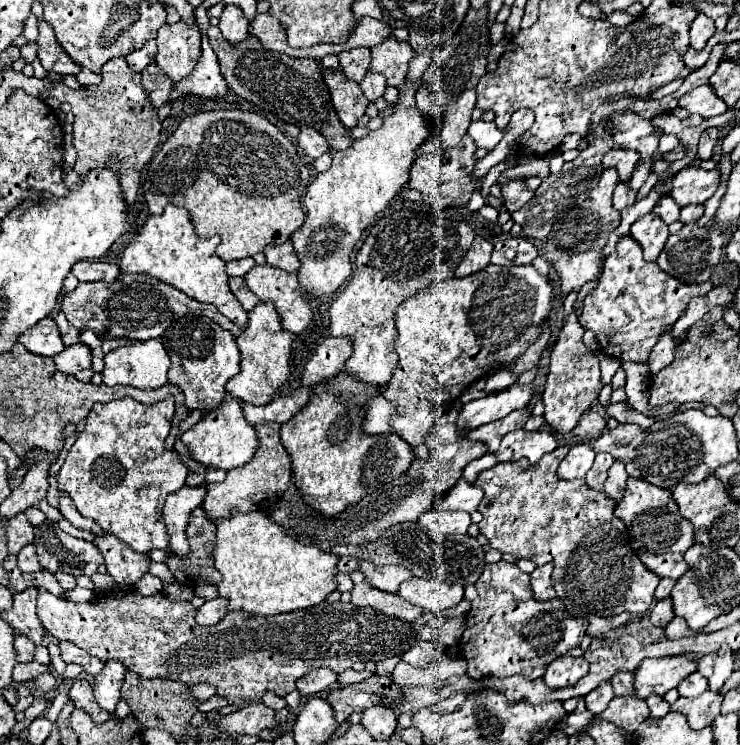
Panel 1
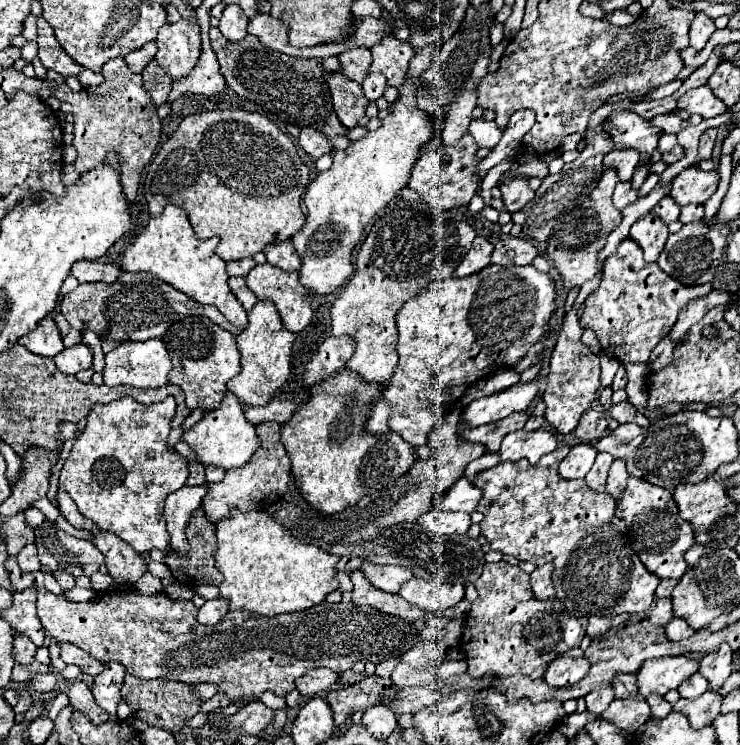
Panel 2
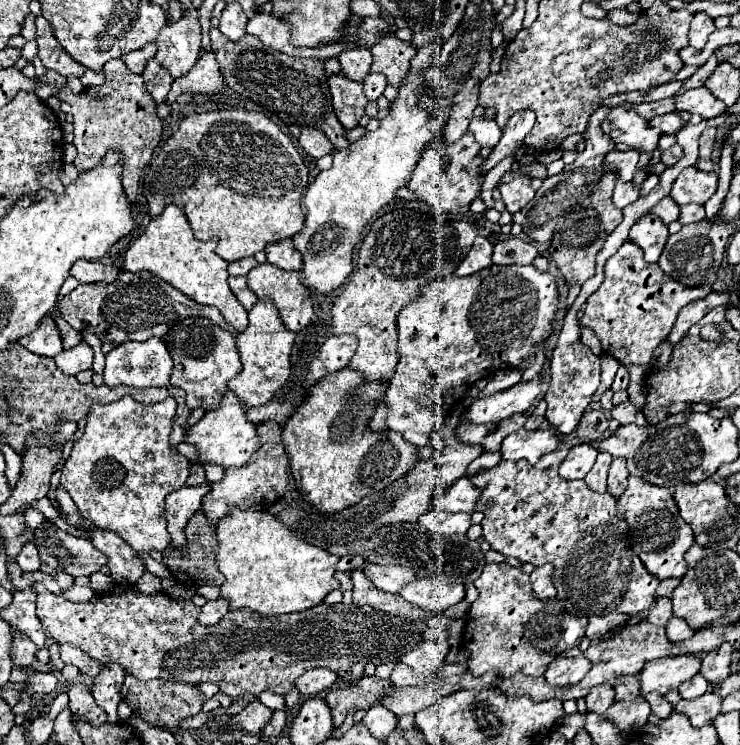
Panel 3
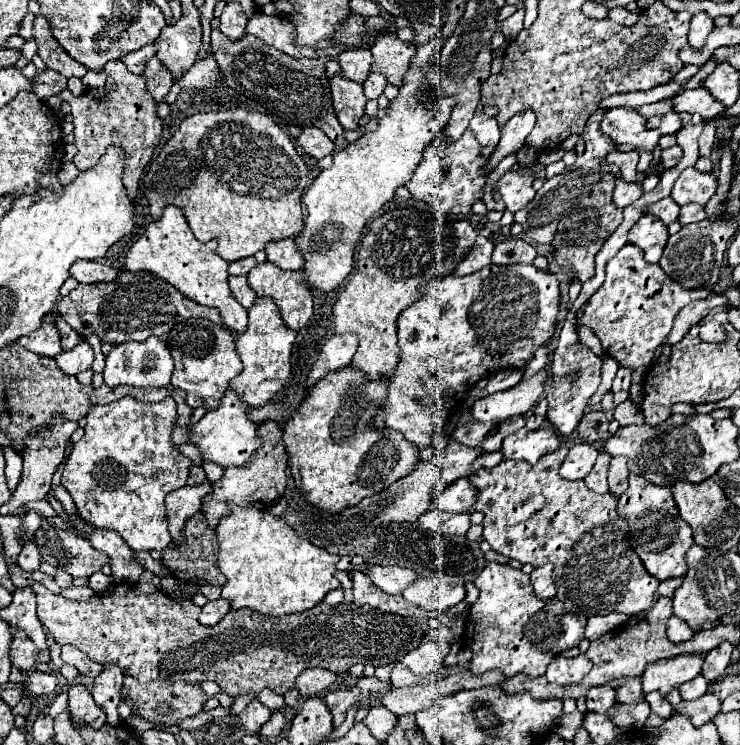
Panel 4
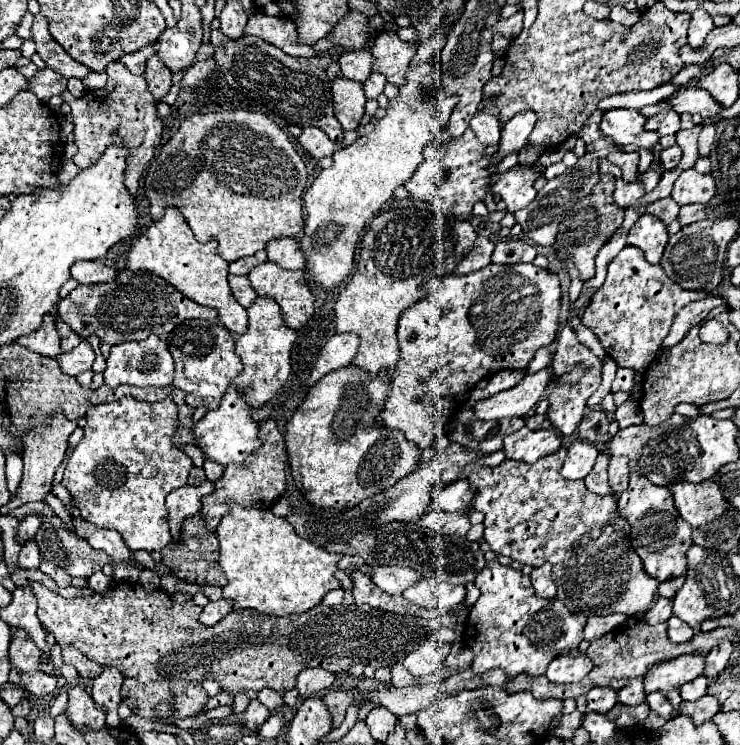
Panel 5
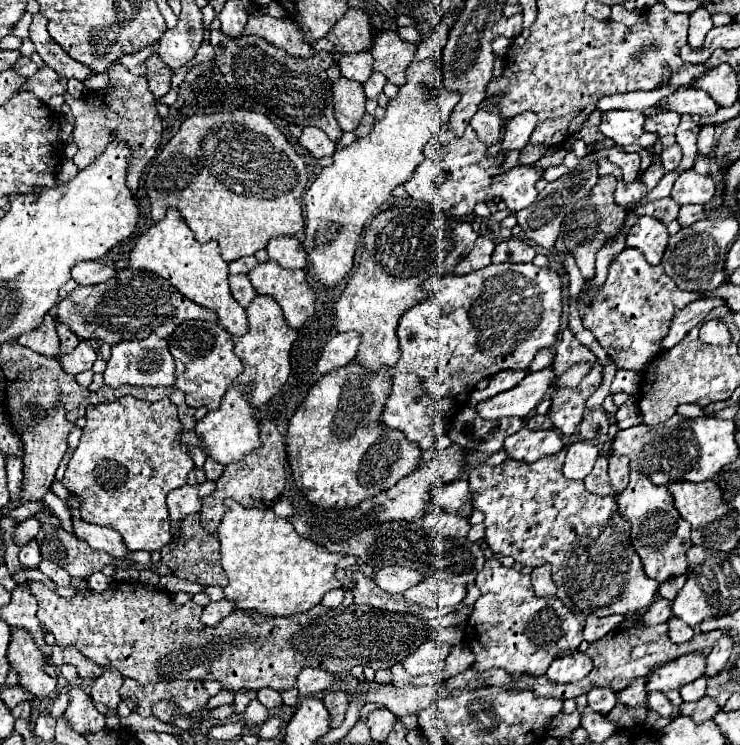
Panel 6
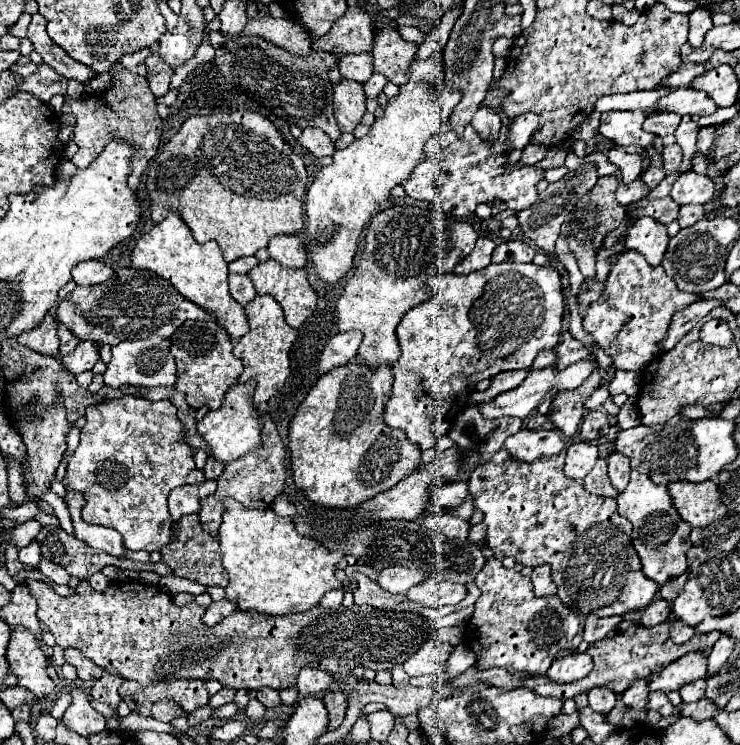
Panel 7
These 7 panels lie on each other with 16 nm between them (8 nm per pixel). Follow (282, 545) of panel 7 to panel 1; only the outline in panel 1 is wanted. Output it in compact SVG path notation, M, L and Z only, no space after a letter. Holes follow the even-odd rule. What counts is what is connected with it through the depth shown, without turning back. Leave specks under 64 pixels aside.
M236 512L236 514L232 514L232 518L222 518L222 520L218 520L218 522L216 522L216 528L218 528L218 532L216 532L216 542L214 542L212 558L214 558L214 566L216 566L216 568L220 570L220 574L222 574L222 582L218 584L218 596L222 596L222 598L228 600L228 610L244 610L244 612L258 614L258 616L272 616L272 614L282 614L282 612L294 612L294 610L302 610L302 608L310 608L310 606L320 604L330 592L336 590L336 580L334 580L334 576L338 574L338 566L336 566L336 564L338 564L338 556L334 556L334 554L330 554L330 552L322 552L322 550L316 548L316 546L304 546L304 544L300 544L298 540L286 536L286 534L280 530L280 526L276 526L264 512L246 512L246 514Z

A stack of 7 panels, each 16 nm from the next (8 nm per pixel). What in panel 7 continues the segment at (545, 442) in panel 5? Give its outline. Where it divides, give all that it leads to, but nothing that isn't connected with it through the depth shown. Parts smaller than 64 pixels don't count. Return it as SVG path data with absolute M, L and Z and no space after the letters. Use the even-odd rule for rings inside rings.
M556 428L550 430L520 430L504 442L504 448L510 452L510 458L534 462L542 456L552 456L556 452L562 452L564 442L562 434L556 432Z

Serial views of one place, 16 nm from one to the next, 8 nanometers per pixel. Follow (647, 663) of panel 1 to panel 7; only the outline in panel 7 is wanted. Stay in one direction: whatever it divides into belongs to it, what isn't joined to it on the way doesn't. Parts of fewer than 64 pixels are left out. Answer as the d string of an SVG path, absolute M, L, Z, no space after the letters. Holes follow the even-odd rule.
M690 652L680 660L674 660L674 664L656 670L648 678L648 690L662 690L662 692L680 690L684 684L704 676L706 676L706 656L702 652Z

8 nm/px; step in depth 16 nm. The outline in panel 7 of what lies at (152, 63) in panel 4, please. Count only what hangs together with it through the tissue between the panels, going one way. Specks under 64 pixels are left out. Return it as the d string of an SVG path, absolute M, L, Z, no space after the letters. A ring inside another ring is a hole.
M152 52L146 58L146 68L148 68L148 84L150 90L156 98L164 96L170 90L170 78L172 78L172 68L168 64L164 64L164 60L158 56L158 52Z

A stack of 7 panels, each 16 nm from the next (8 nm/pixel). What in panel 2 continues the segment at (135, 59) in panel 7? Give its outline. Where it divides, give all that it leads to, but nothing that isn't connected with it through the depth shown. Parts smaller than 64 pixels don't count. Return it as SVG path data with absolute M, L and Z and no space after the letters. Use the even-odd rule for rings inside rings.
M152 40L152 42L144 44L138 52L130 52L124 60L126 60L128 68L132 68L132 72L140 74L154 60L154 56L156 56L156 42Z

